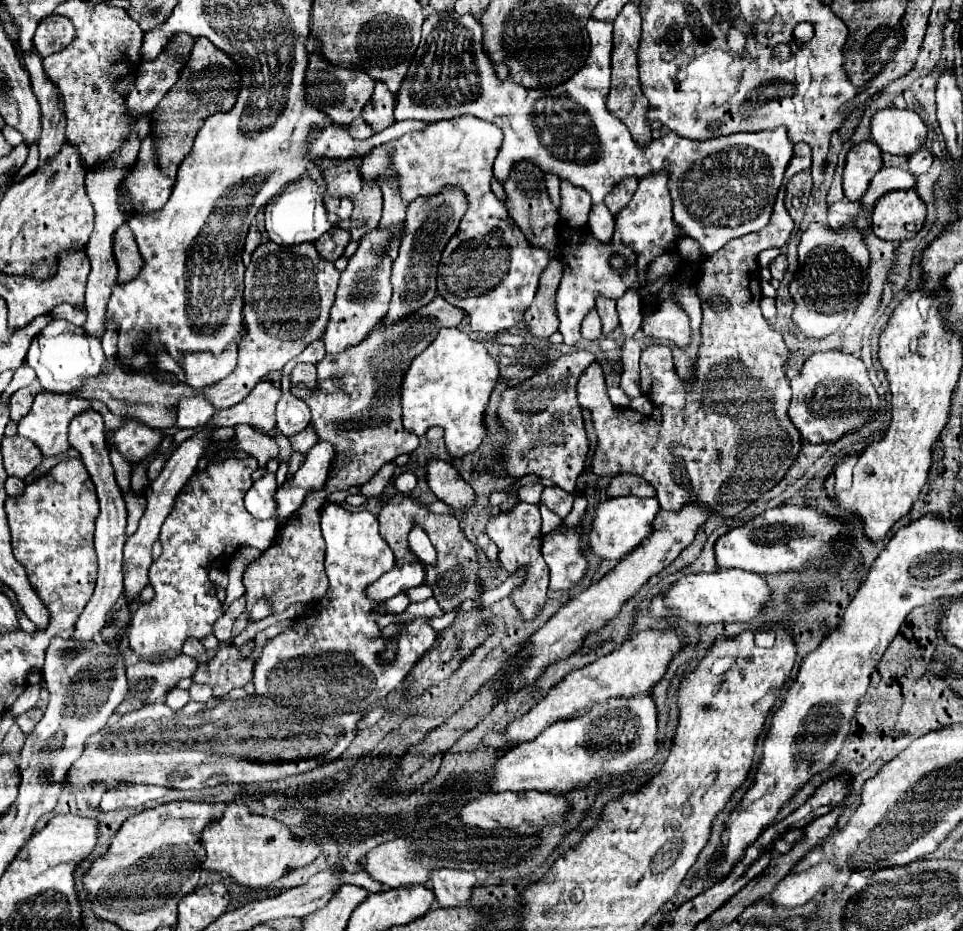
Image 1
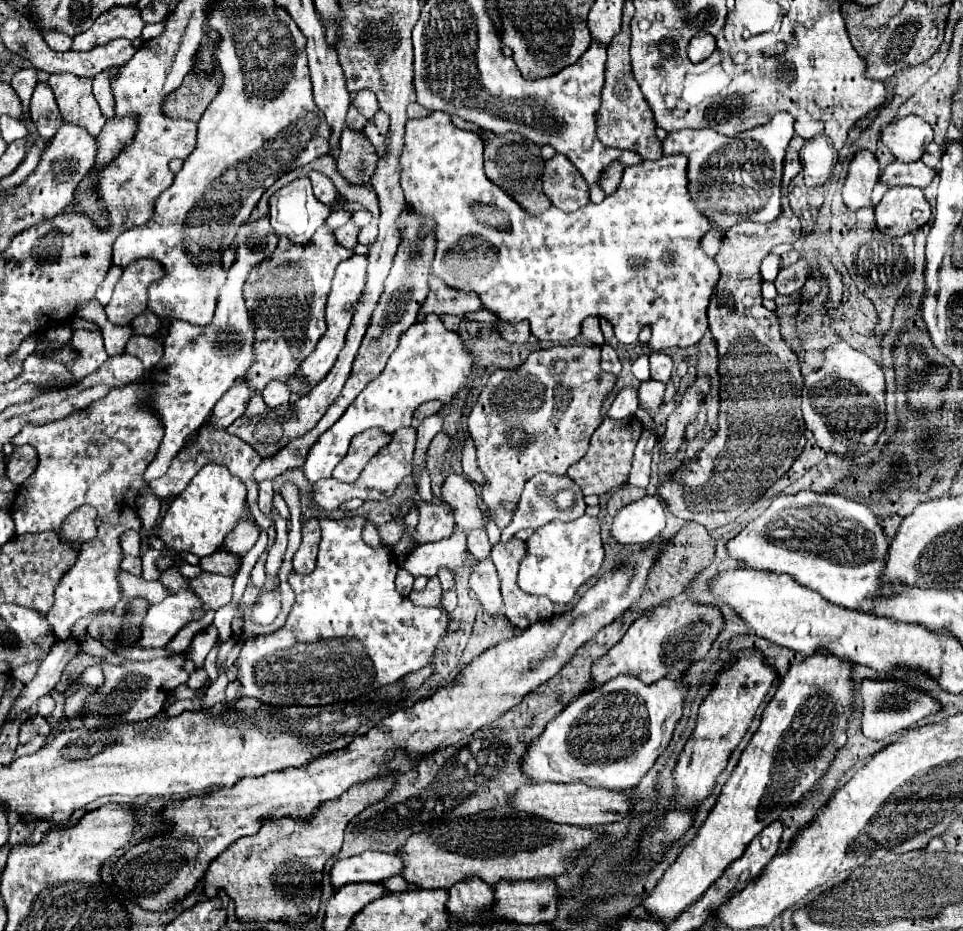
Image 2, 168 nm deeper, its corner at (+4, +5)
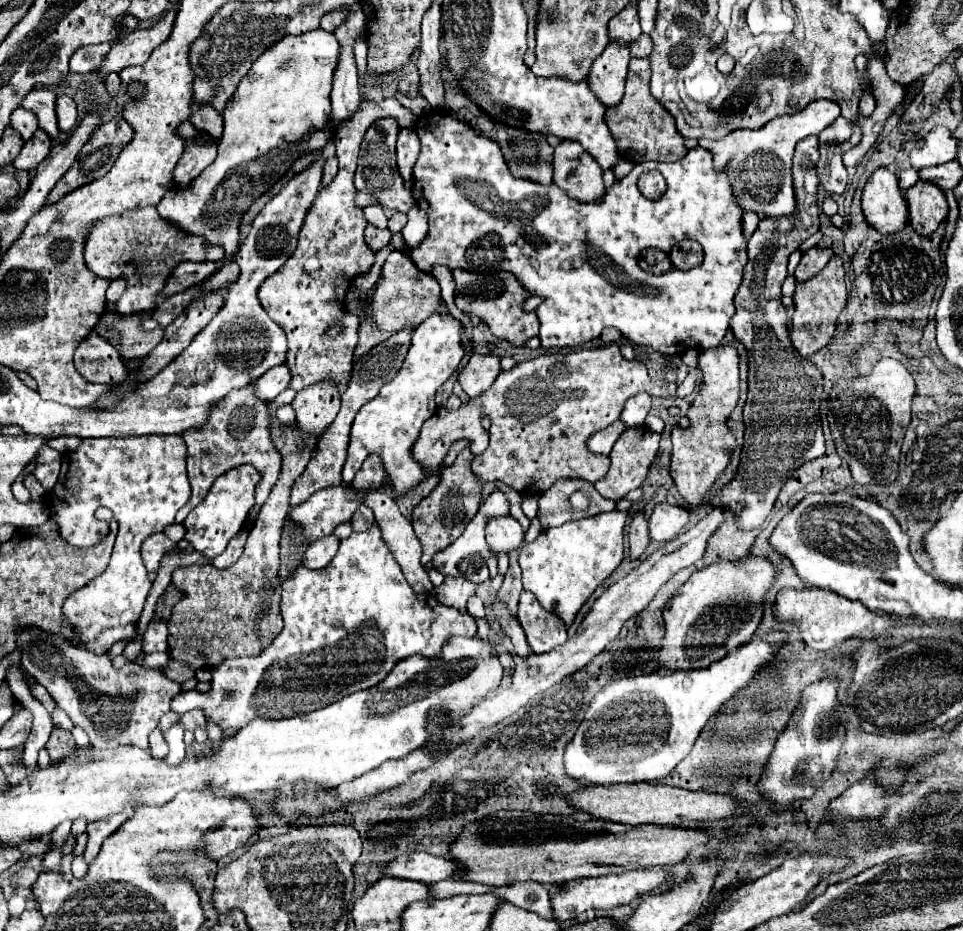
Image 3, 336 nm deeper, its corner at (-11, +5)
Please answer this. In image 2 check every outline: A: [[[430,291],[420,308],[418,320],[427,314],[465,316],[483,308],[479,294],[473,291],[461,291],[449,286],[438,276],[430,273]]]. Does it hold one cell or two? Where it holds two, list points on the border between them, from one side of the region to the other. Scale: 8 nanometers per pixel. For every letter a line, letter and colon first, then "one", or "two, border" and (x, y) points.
A: one

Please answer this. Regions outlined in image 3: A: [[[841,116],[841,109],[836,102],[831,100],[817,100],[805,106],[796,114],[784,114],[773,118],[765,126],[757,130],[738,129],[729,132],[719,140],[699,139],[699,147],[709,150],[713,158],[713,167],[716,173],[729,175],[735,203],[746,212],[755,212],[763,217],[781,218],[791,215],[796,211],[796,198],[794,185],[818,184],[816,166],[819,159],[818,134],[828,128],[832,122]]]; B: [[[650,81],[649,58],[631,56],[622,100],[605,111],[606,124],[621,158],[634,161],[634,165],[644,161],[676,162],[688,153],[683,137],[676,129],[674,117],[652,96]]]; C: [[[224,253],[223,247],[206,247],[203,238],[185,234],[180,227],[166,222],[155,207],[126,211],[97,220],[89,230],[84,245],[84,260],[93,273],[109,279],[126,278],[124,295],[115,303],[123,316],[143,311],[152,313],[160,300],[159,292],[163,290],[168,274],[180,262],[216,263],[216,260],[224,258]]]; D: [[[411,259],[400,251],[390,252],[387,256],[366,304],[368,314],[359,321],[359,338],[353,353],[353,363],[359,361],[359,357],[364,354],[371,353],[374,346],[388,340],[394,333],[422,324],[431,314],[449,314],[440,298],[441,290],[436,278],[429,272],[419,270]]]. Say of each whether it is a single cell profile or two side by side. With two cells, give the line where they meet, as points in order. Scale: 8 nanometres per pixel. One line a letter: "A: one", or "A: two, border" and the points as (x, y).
A: two, border (817, 136), (814, 134), (807, 135), (794, 147), (791, 165), (793, 185)
B: one
C: one
D: one

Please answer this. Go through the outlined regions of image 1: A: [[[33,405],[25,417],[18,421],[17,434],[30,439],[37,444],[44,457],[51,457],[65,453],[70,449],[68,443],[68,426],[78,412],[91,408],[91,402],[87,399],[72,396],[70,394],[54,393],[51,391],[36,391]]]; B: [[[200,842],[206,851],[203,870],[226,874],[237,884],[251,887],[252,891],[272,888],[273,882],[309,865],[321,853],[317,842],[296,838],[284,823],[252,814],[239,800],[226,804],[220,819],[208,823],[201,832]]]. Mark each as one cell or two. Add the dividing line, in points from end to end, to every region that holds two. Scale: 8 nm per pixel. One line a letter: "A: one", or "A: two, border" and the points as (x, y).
A: one
B: one

